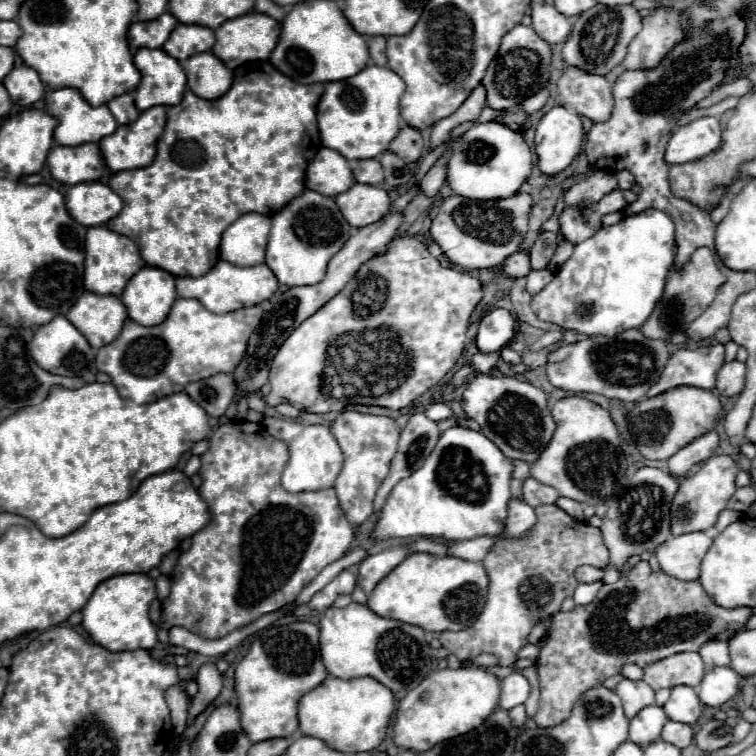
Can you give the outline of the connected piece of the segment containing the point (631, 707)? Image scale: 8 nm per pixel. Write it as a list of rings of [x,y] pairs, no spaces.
[[[624,678],[616,686],[616,694],[620,696],[620,700],[624,704],[626,718],[634,718],[644,706],[654,704],[654,690],[644,680],[634,682],[634,680]]]

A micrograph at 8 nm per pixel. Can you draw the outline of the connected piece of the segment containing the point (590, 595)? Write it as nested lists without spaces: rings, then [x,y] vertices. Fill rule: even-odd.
[[[602,580],[598,582],[588,582],[588,584],[578,584],[576,590],[574,590],[574,602],[576,604],[590,604],[594,600],[594,596],[598,594],[598,590],[602,588]]]

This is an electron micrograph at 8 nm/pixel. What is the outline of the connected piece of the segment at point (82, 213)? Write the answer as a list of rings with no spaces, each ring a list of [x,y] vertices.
[[[102,182],[74,184],[66,194],[66,208],[84,226],[100,226],[122,210],[122,198]]]

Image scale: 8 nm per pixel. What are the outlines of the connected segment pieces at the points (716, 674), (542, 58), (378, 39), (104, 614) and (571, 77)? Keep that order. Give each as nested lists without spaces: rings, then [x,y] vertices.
[[[728,666],[708,670],[702,684],[696,688],[702,704],[714,708],[720,708],[730,698],[734,698],[738,690],[740,690],[740,676]]]
[[[514,26],[502,38],[500,50],[482,78],[482,86],[486,88],[486,106],[494,110],[506,110],[524,102],[528,94],[538,92],[538,88],[542,88],[550,78],[550,60],[550,46],[542,38],[538,38],[530,26]]]
[[[368,36],[370,58],[378,66],[386,66],[386,38],[384,36]]]
[[[120,574],[98,584],[86,606],[82,608],[82,626],[110,652],[120,650],[152,650],[158,644],[156,626],[150,620],[150,604],[156,598],[154,580],[148,574]]]
[[[566,68],[558,80],[558,92],[564,106],[572,108],[580,116],[592,122],[604,122],[610,118],[614,98],[612,84],[604,76],[582,72],[580,68]]]

